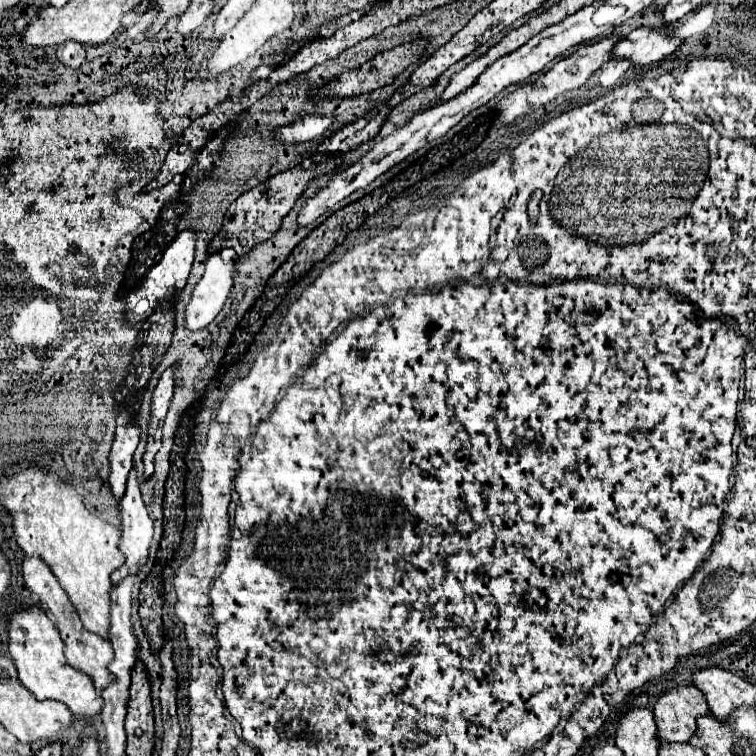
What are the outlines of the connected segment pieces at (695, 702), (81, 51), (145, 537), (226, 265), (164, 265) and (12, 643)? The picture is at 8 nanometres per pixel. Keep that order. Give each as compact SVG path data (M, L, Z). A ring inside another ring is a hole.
M691 685L661 695L653 713L657 721L657 737L661 737L661 741L687 743L695 733L697 717L707 715L709 707L703 693Z
M65 41L57 47L57 59L67 67L77 69L85 61L85 47L77 41Z
M135 469L131 471L131 475L127 479L125 495L121 499L121 519L123 519L123 525L121 525L119 549L123 551L127 561L119 571L115 571L111 575L113 585L119 583L119 579L139 571L139 567L147 559L147 547L153 537L153 521L143 503Z
M221 249L209 255L205 273L197 287L193 289L191 303L185 307L187 329L191 331L203 329L219 315L233 287L233 275L239 261L241 259L235 255L233 249Z
M185 229L179 233L179 237L163 251L163 257L161 261L143 277L143 281L139 283L139 287L127 297L127 319L131 323L137 323L137 321L143 321L147 319L155 307L163 301L167 301L173 293L179 293L185 283L187 283L187 277L189 277L189 271L191 271L191 265L195 261L195 245L197 245L197 237L199 233L195 229Z
M29 607L23 611L17 611L11 617L9 623L9 653L11 659L19 671L19 681L33 693L35 699L55 699L69 707L71 713L81 715L85 719L101 715L103 699L95 691L93 681L89 675L73 669L67 665L65 659L65 643L53 625L53 621L47 617L47 613L39 607Z

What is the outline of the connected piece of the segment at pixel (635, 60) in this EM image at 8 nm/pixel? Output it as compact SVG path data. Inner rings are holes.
M641 27L629 33L629 37L617 41L611 49L611 57L613 61L631 61L633 67L643 67L661 61L673 53L677 45L681 45L681 41L665 35L665 31L651 31Z

